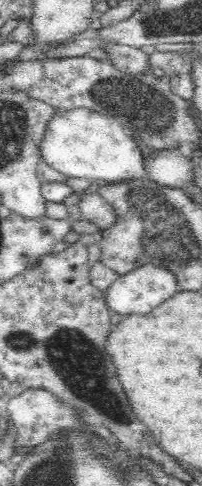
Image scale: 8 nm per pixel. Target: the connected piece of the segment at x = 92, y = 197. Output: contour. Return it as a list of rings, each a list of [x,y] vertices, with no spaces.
[[[97,191],[80,194],[78,206],[81,219],[92,222],[94,226],[98,226],[101,232],[106,231],[107,228],[112,228],[118,222],[116,209],[108,204]]]

